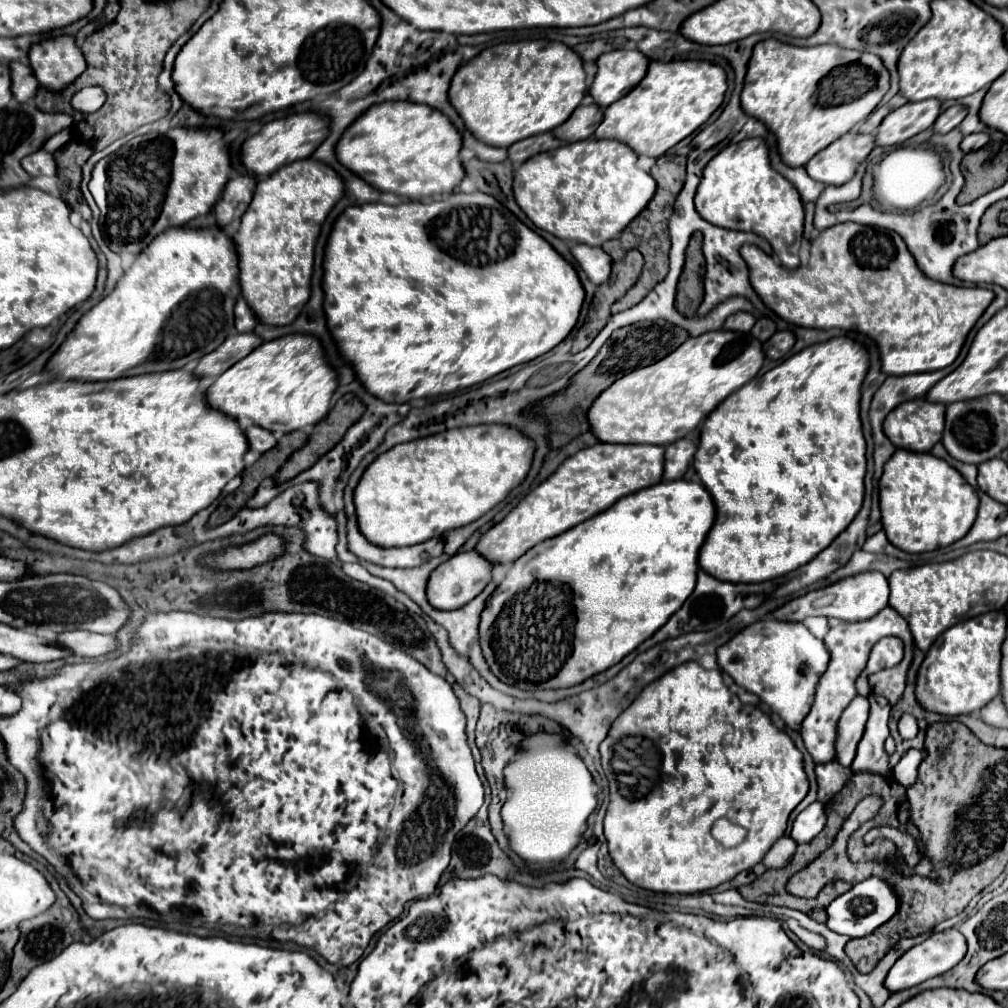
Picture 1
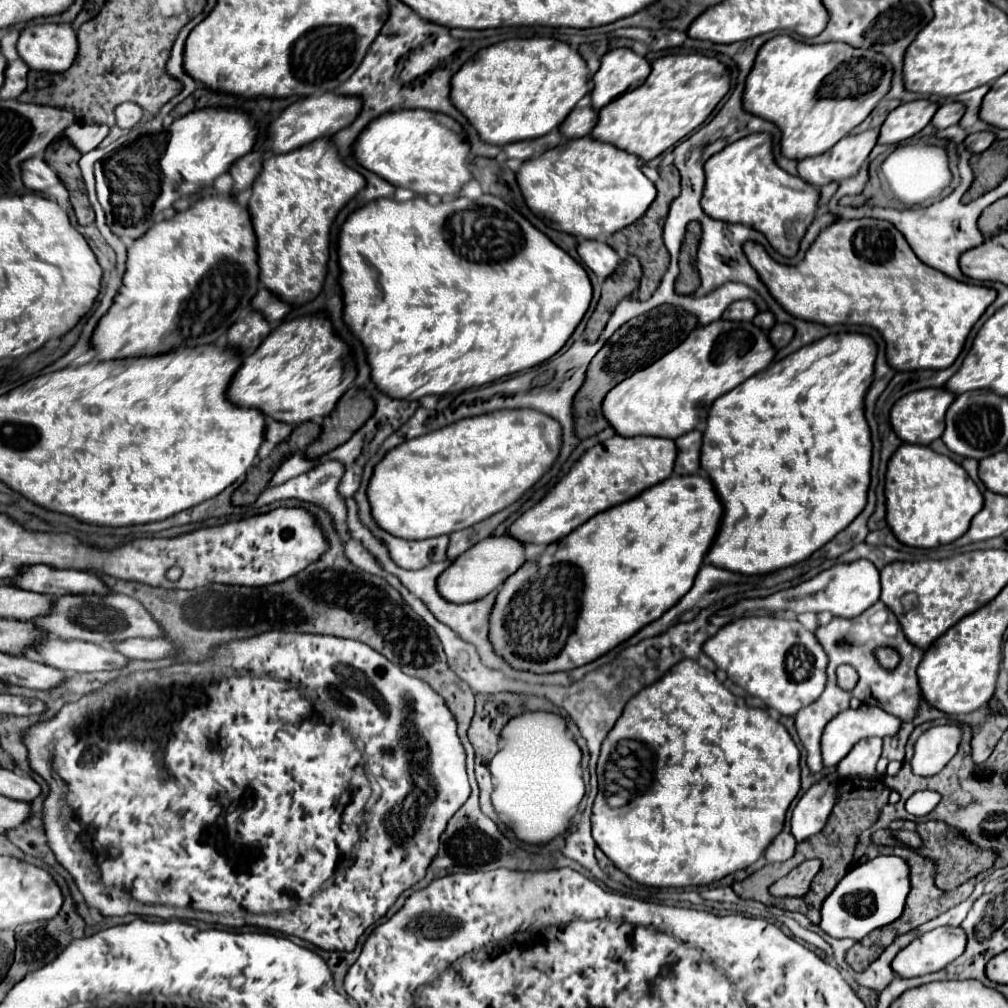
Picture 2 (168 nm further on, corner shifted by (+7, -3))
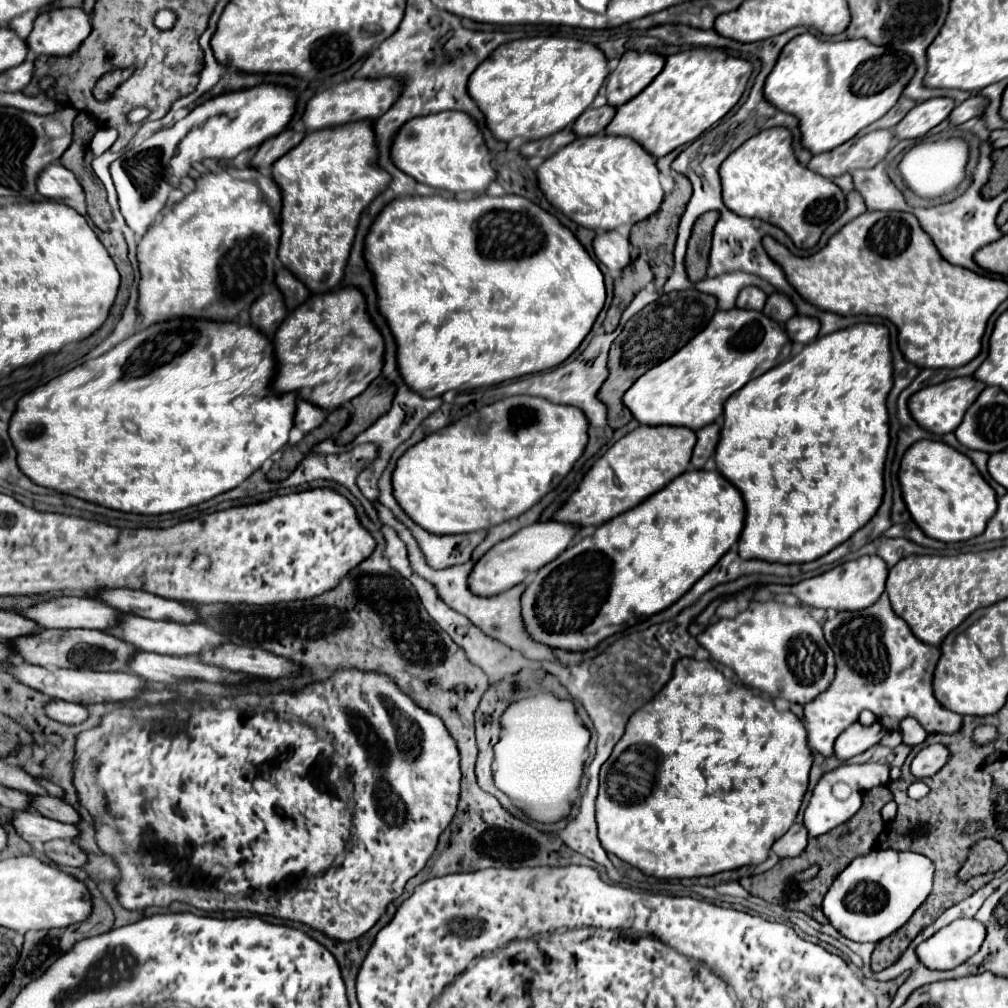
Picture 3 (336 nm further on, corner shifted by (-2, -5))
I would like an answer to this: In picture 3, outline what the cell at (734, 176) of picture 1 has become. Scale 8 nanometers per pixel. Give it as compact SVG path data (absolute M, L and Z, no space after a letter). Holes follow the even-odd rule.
M770 128L734 150L720 166L724 206L744 218L760 218L782 228L796 248L812 248L822 232L844 212L842 190L828 178L808 172L792 152L792 134L786 128Z

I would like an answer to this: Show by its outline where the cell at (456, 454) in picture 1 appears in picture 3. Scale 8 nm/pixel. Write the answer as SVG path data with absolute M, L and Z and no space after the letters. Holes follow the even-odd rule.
M512 396L492 406L478 410L474 416L460 418L440 432L426 436L416 446L408 448L392 474L394 498L400 508L420 528L432 534L464 534L488 530L510 518L524 514L548 490L556 488L560 480L572 470L574 462L582 456L588 442L588 420L576 408L548 404L536 396Z

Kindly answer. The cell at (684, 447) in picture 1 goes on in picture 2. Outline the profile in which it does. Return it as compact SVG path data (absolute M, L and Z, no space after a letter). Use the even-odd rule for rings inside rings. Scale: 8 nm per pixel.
M691 430L677 440L677 460L675 460L675 472L677 474L695 474L699 470L699 452L703 444L703 432Z

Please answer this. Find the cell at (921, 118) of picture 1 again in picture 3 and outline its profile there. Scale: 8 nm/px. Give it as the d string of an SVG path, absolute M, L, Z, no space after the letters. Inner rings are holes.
M932 98L916 104L894 128L898 140L914 140L938 126L952 112L954 102L950 98Z

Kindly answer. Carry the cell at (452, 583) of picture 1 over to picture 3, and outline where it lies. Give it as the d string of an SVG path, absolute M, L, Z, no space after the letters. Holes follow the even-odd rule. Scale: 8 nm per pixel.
M542 522L542 524L532 524L522 530L518 530L514 536L494 544L472 568L468 576L468 588L476 596L496 596L498 592L504 592L516 584L522 584L528 580L534 572L538 572L540 566L548 564L554 560L564 548L570 544L578 528L572 528L572 524L558 524L558 522Z

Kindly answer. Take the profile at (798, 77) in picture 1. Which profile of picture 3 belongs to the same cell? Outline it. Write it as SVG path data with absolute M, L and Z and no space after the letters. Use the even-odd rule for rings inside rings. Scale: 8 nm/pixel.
M806 32L792 38L782 48L776 66L766 78L764 98L780 112L796 116L802 134L802 146L812 154L822 154L834 150L836 146L854 138L862 128L882 118L896 104L914 70L912 58L908 58L904 52L874 46L868 40L820 42L816 36Z

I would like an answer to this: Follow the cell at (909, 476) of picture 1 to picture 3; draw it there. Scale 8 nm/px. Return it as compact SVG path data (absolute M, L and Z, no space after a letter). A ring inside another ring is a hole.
M920 440L912 444L900 462L898 480L912 520L928 538L940 542L964 542L980 536L996 512L998 502L992 486L984 482L968 456L944 442Z

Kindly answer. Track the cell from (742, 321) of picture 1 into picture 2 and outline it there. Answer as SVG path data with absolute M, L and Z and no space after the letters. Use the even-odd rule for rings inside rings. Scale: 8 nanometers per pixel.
M737 300L723 312L723 320L753 320L757 306L751 300Z

